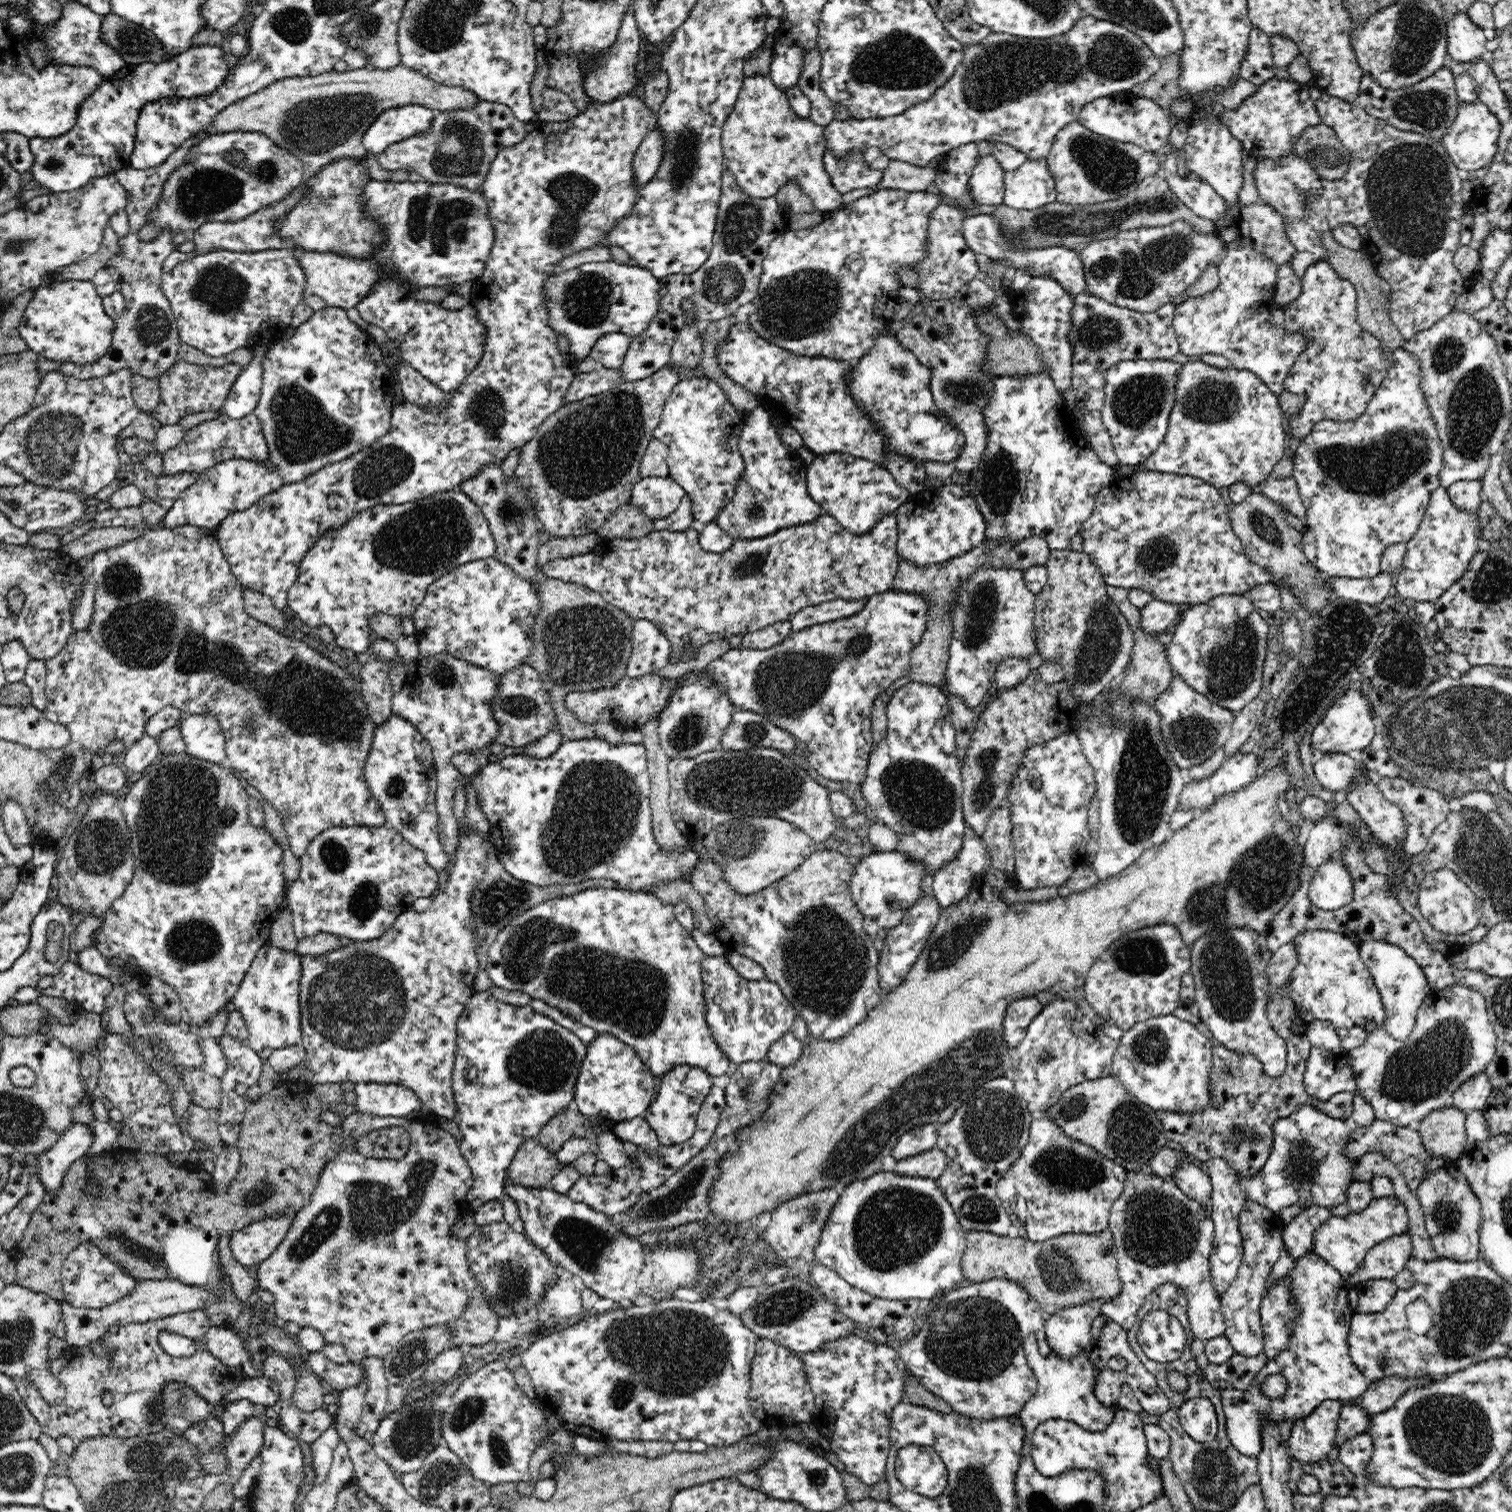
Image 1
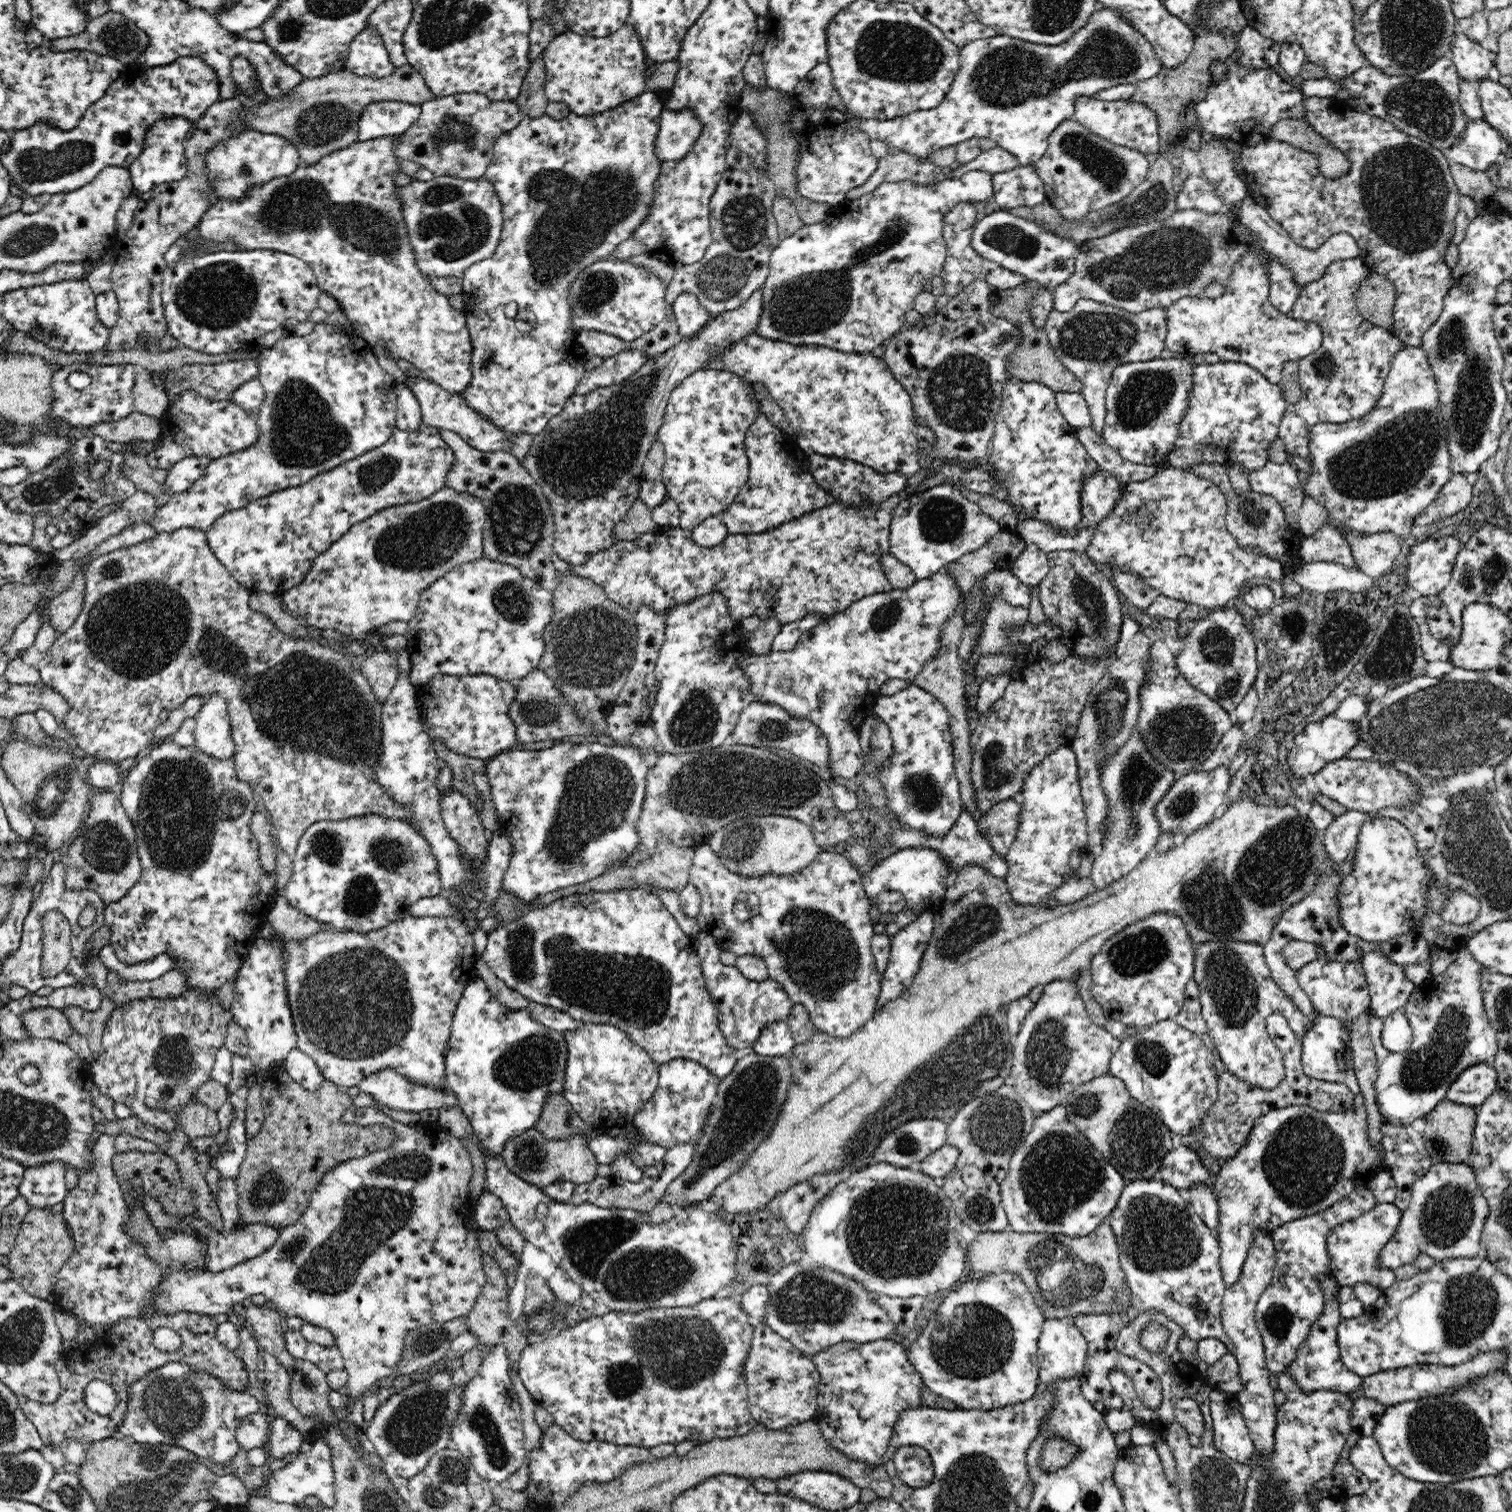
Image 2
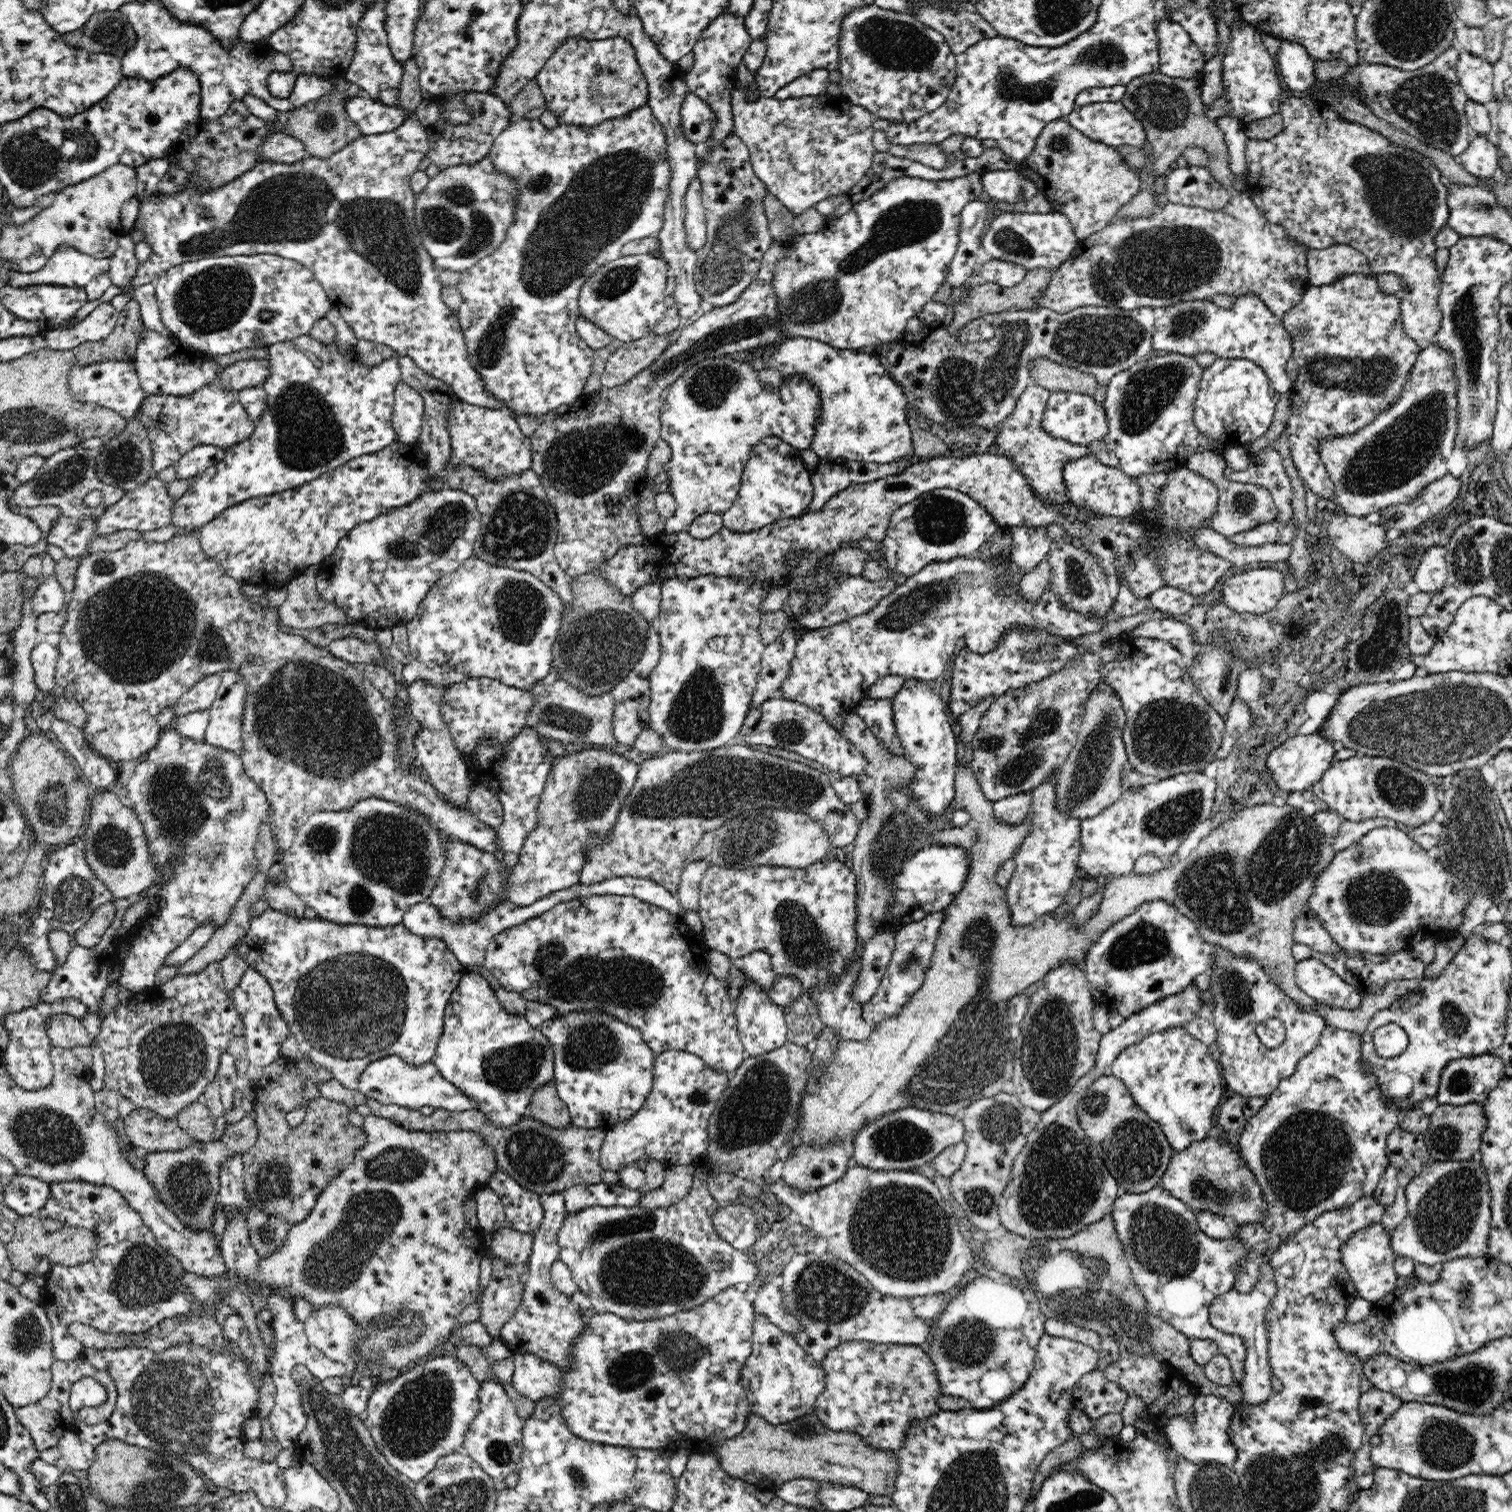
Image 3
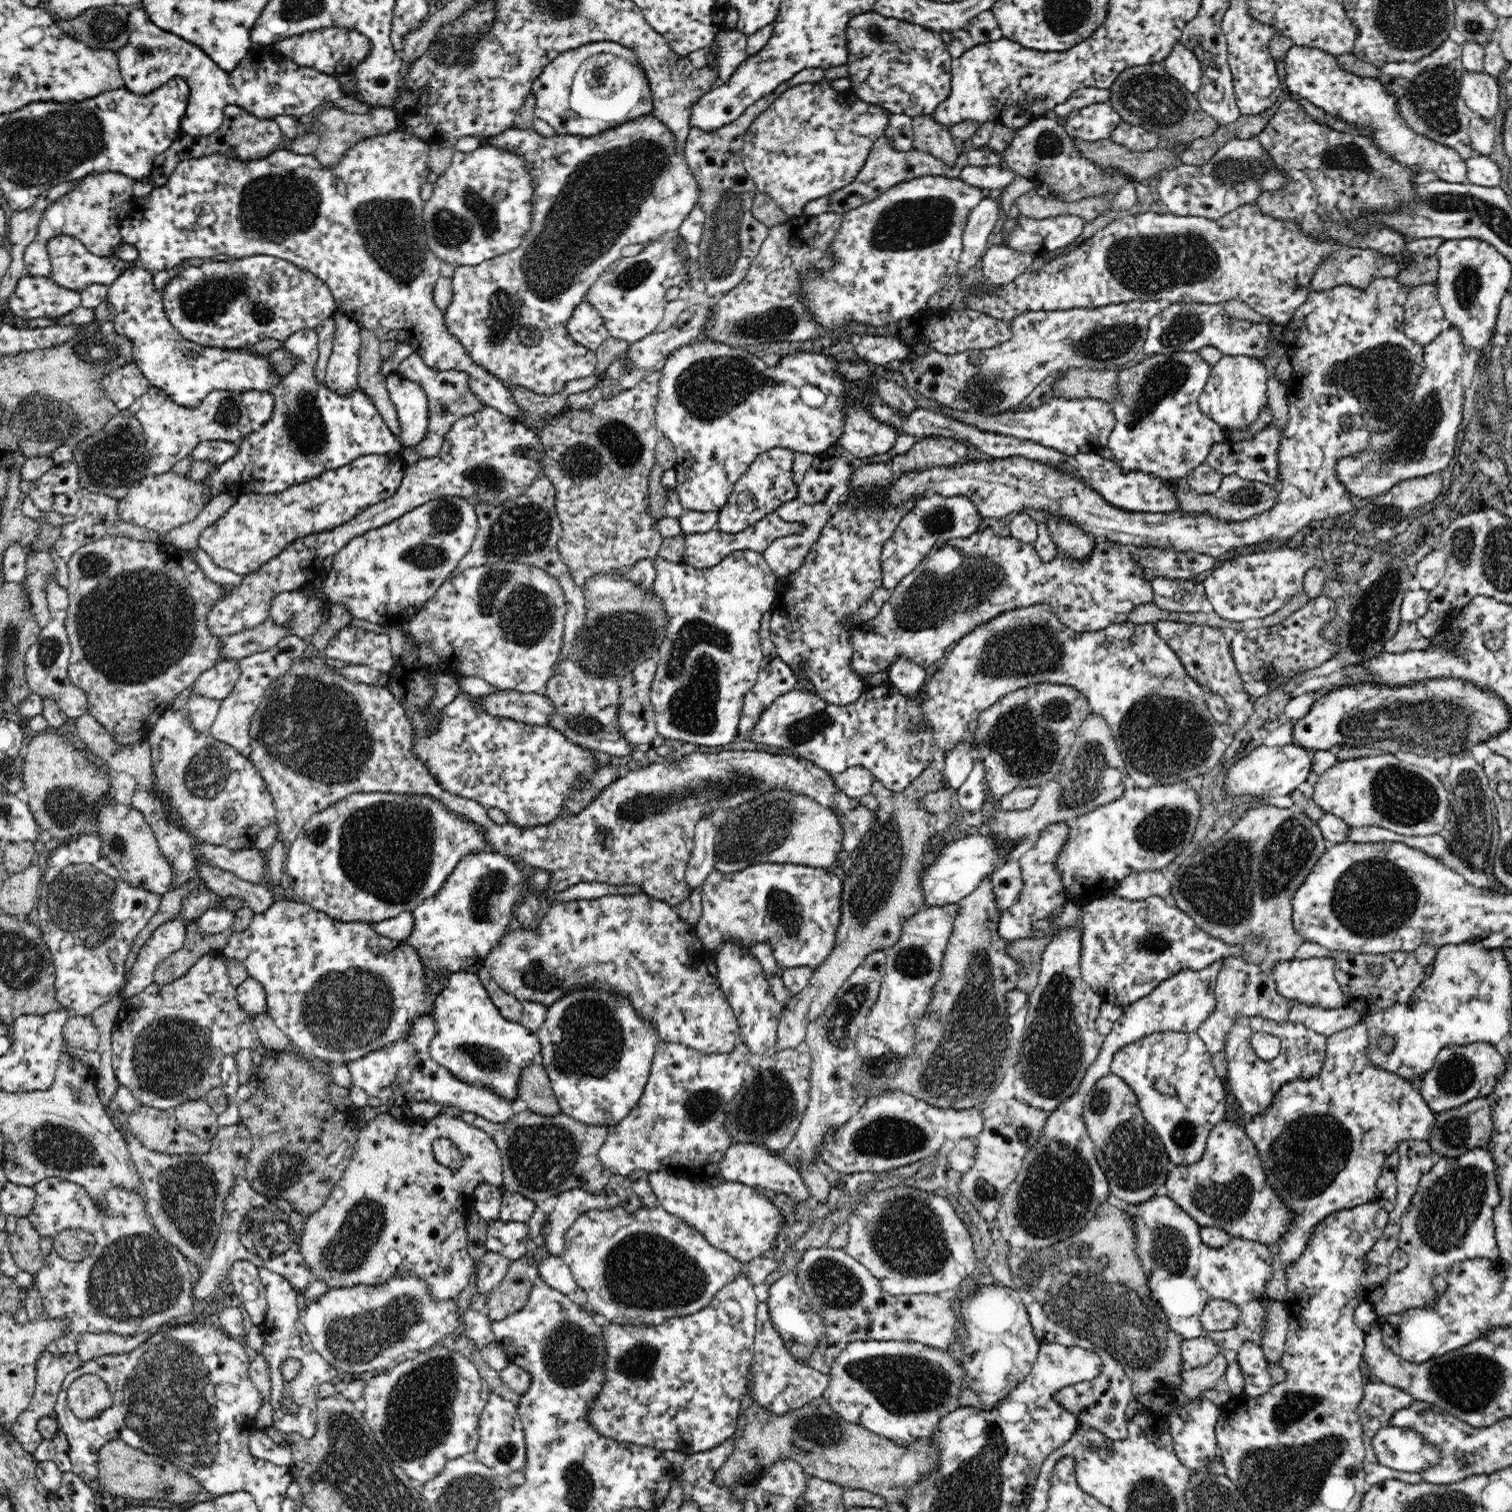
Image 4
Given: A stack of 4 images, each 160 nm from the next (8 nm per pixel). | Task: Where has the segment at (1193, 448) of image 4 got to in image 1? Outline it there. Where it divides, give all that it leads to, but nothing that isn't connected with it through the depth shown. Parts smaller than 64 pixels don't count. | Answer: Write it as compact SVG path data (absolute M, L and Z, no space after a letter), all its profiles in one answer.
M1129 360L1110 367L1105 374L1105 404L1101 419L1120 464L1140 465L1164 440L1176 404L1176 387L1182 363Z

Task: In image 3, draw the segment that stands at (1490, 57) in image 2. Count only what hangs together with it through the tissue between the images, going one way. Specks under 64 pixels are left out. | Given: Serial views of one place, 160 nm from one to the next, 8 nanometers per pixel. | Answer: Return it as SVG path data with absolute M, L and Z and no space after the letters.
M1454 42L1454 44L1461 51L1456 73L1466 96L1480 104L1495 100L1492 93L1492 84L1494 84L1492 65L1483 56L1476 57L1465 52L1459 42Z

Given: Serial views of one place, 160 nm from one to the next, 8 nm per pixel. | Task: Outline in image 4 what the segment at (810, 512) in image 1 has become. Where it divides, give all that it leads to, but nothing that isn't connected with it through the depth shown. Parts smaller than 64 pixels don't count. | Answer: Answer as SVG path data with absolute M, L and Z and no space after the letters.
M776 447L755 458L749 469L736 481L728 502L718 510L717 527L721 532L735 534L755 525L760 518L774 513L784 502L794 498L797 486L792 481L792 462L795 451Z

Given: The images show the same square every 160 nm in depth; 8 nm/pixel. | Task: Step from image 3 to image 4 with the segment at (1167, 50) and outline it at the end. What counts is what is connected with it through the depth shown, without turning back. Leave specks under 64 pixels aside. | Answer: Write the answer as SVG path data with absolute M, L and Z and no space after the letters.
M1178 42L1174 45L1170 58L1162 63L1168 74L1185 86L1187 93L1197 94L1202 86L1203 72L1196 54Z

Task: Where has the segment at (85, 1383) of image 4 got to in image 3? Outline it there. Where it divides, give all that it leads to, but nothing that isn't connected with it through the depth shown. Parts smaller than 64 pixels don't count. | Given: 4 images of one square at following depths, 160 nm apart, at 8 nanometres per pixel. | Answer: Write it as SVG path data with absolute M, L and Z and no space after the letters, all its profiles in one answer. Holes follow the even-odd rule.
M76 1358L76 1360L69 1362L60 1362L60 1360L55 1359L51 1365L51 1372L50 1388L44 1394L44 1398L40 1398L38 1402L15 1410L20 1425L28 1429L28 1433L30 1433L30 1437L34 1441L34 1447L40 1453L47 1448L56 1447L62 1434L70 1431L75 1432L74 1420L82 1420L90 1425L108 1420L116 1402L116 1385L112 1381L112 1377L108 1375L106 1370L96 1370L84 1358ZM82 1376L90 1376L102 1384L104 1389L106 1389L106 1400L102 1404L98 1404L98 1406L82 1406L82 1408L74 1412L69 1404L68 1396L70 1396L72 1384L76 1380L80 1380Z

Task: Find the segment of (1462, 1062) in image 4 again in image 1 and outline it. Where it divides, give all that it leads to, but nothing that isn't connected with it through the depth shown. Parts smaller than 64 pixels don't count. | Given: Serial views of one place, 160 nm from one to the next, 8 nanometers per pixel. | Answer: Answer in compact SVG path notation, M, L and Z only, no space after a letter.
M1480 1072L1458 1086L1450 1103L1466 1114L1474 1110L1483 1110L1491 1092L1491 1078L1485 1072Z

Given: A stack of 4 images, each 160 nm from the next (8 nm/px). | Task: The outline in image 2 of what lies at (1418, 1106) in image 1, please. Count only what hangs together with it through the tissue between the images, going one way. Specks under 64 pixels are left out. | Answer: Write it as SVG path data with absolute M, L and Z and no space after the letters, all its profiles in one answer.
M1463 947L1457 949L1456 959L1443 974L1431 975L1428 982L1418 985L1404 1006L1413 1030L1412 1044L1406 1052L1384 1056L1384 1047L1378 1044L1380 1030L1376 1024L1369 1026L1375 1057L1380 1060L1375 1097L1385 1121L1400 1126L1412 1124L1445 1100L1448 1088L1462 1070L1480 1062L1493 1064L1499 1042L1483 1003L1486 998L1481 978L1488 971Z

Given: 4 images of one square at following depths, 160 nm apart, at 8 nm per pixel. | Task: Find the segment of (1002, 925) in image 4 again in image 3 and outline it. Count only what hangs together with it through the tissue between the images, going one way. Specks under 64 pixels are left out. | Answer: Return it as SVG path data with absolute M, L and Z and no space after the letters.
M1056 775L1042 786L1031 790L1033 829L1016 851L1015 874L1005 893L1010 905L1010 922L1014 926L1032 924L1044 915L1053 913L1066 898L1076 875L1080 854L1080 819L1057 812L1054 795Z

